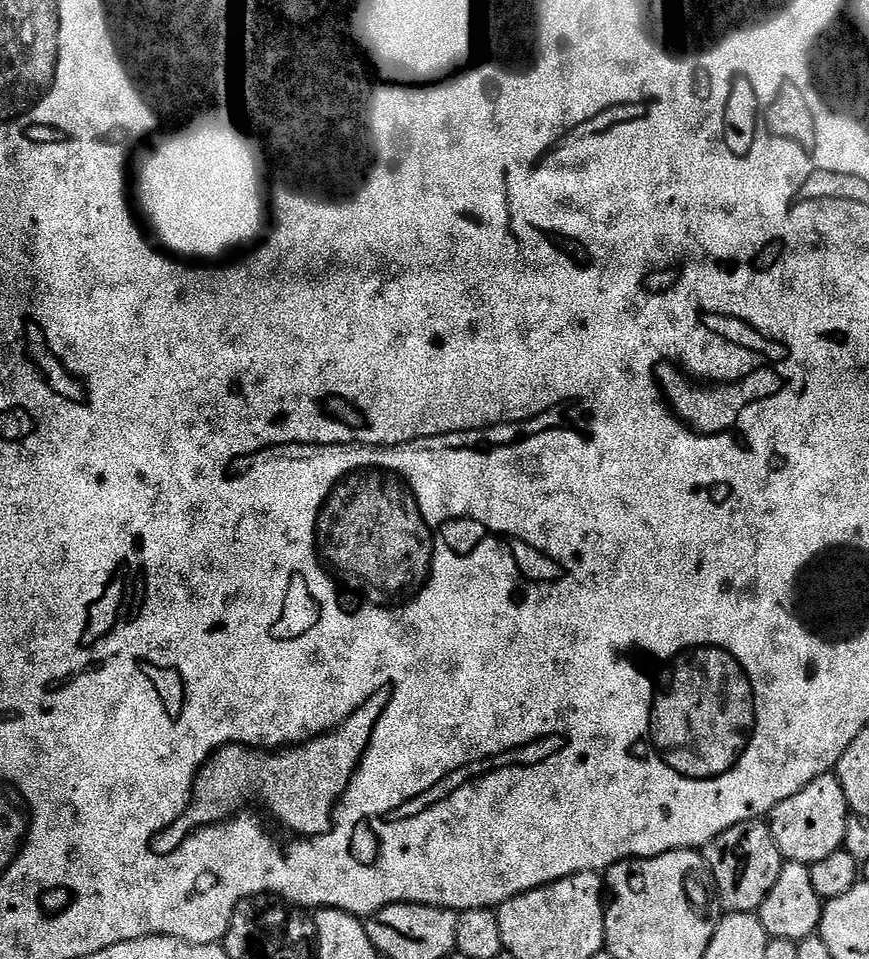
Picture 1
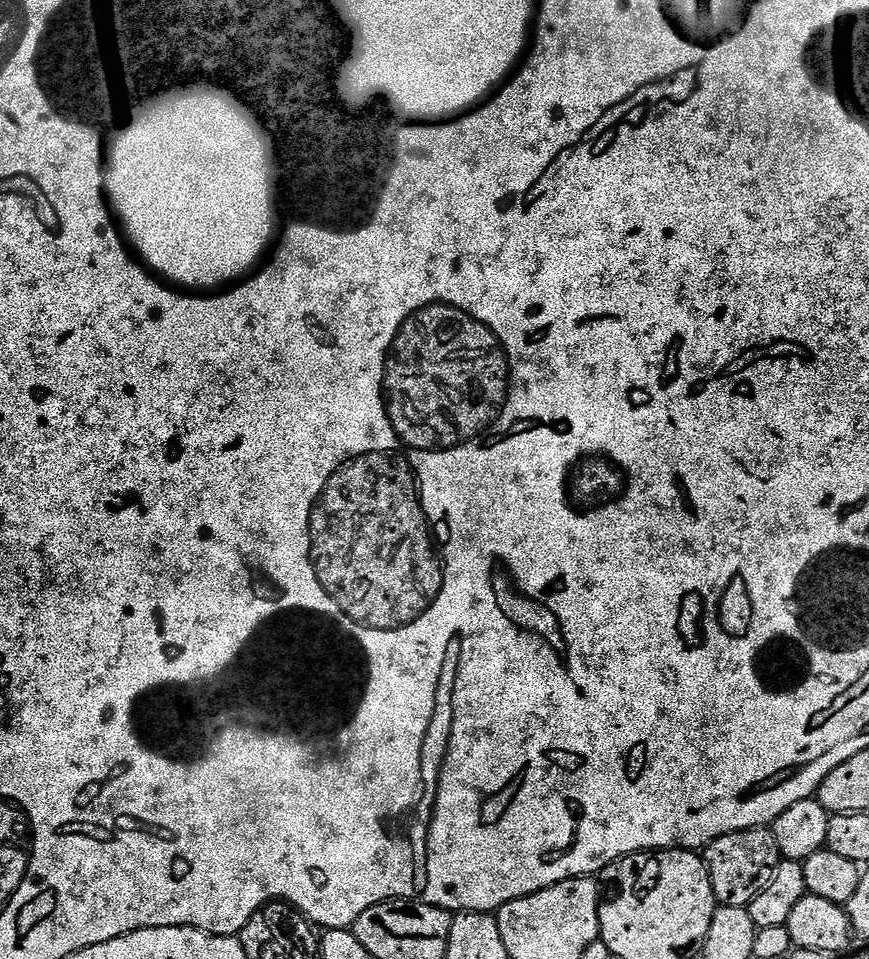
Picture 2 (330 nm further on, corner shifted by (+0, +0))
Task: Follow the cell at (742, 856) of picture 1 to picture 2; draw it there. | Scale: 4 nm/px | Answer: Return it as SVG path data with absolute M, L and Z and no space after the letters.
M767 827L747 828L731 832L703 849L702 859L708 866L710 886L716 895L717 905L725 908L747 908L770 882L774 882L774 870L781 862L780 847L776 835Z

